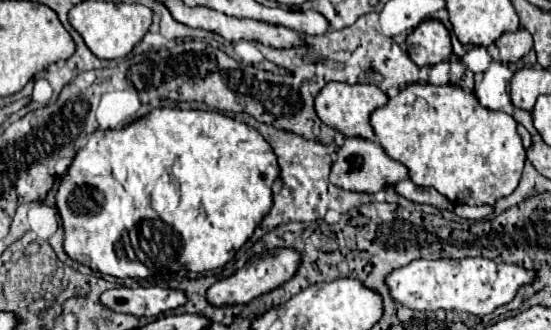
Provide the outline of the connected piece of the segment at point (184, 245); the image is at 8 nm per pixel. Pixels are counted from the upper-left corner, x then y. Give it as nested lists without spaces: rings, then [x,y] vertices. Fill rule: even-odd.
[[[152,109],[146,117],[130,123],[124,129],[118,131],[94,131],[92,137],[88,137],[88,143],[76,153],[72,165],[68,167],[66,175],[60,181],[58,193],[56,193],[56,207],[62,219],[64,227],[64,251],[78,263],[88,265],[92,271],[112,275],[118,279],[134,277],[144,279],[150,275],[158,275],[162,271],[178,271],[182,267],[190,271],[208,271],[218,269],[226,265],[234,253],[252,237],[254,229],[260,225],[264,215],[272,207],[272,183],[280,175],[280,167],[276,161],[276,155],[272,147],[266,143],[266,139],[252,127],[244,125],[242,121],[236,121],[232,117],[226,117],[216,111],[184,111],[184,109]]]

